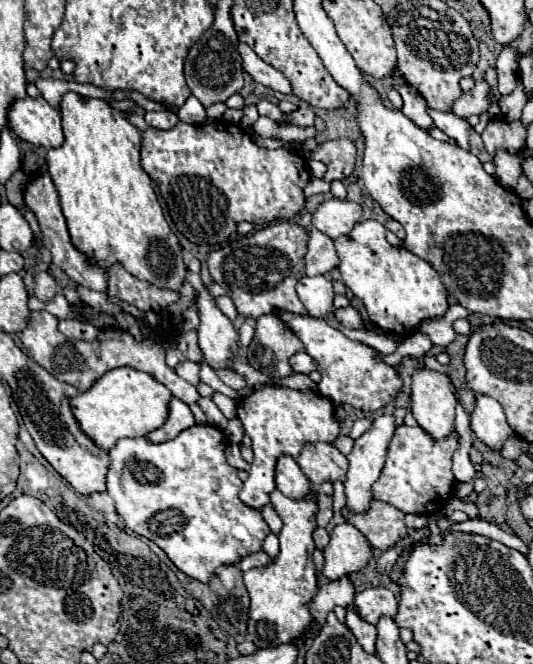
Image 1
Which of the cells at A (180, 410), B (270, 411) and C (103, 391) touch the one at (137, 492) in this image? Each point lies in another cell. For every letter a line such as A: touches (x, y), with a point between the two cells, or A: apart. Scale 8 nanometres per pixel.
A: touches (169, 439)
B: touches (243, 501)
C: touches (127, 437)

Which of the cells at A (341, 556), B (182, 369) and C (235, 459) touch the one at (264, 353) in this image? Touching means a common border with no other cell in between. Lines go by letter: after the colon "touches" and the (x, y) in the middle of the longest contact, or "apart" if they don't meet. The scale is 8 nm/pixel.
A: apart
B: apart
C: apart

